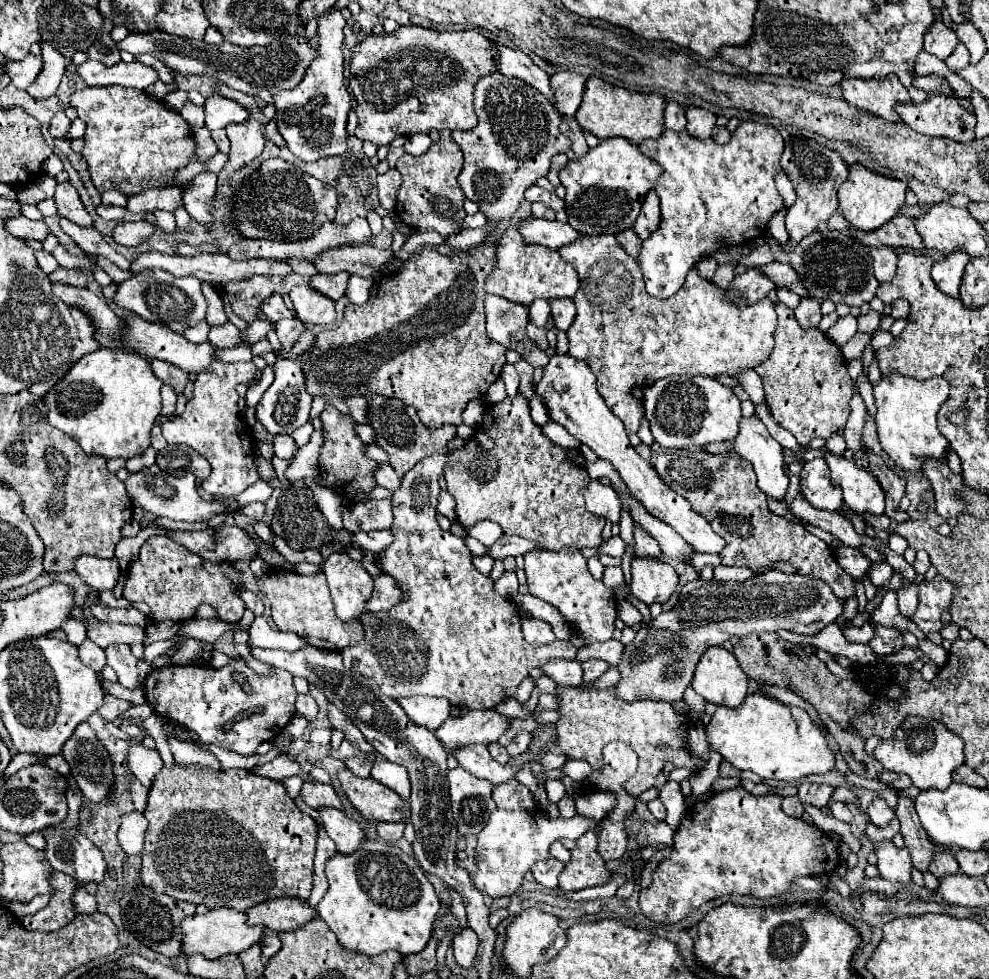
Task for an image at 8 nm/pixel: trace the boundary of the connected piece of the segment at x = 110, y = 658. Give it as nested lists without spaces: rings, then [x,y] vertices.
[[[117,644],[117,646],[107,646],[105,648],[107,654],[107,664],[117,672],[119,676],[119,684],[135,690],[139,688],[139,670],[137,670],[137,658],[131,654],[127,644]]]

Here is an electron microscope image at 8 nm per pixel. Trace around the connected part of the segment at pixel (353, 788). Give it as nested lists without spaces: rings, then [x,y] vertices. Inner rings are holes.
[[[341,770],[339,780],[351,804],[365,816],[385,822],[407,822],[409,802],[373,778],[359,778],[351,770]]]

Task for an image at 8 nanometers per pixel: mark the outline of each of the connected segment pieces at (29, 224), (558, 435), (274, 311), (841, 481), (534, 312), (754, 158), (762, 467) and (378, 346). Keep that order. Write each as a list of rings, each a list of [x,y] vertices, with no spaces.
[[[17,216],[17,218],[11,218],[7,222],[7,230],[11,234],[15,234],[17,238],[25,238],[25,240],[39,240],[43,242],[49,234],[49,228],[45,222],[41,220],[29,220],[25,216]]]
[[[547,422],[545,426],[541,426],[541,432],[557,446],[563,446],[563,448],[573,448],[573,446],[579,446],[577,438],[573,438],[563,426],[555,424],[555,422]]]
[[[279,294],[269,296],[269,300],[265,300],[261,308],[263,308],[263,312],[267,314],[267,318],[271,322],[279,322],[281,318],[293,318],[291,310],[285,306],[285,302],[283,302],[283,298]]]
[[[829,454],[825,462],[829,466],[829,476],[833,484],[841,486],[843,502],[851,510],[873,514],[881,514],[885,510],[885,494],[879,482],[869,472],[843,456]]]
[[[539,298],[535,300],[531,306],[529,306],[529,320],[539,326],[539,328],[545,328],[547,326],[547,320],[551,316],[551,308],[549,308],[549,302]]]
[[[741,122],[739,128],[731,134],[731,142],[729,142],[729,144],[723,144],[723,146],[721,146],[721,144],[715,144],[711,138],[709,138],[709,140],[693,138],[693,136],[689,136],[685,130],[683,130],[683,132],[663,130],[663,134],[661,134],[657,140],[645,140],[645,142],[639,144],[639,150],[641,150],[647,158],[655,160],[655,162],[663,168],[663,174],[661,174],[661,178],[657,178],[657,186],[655,186],[655,192],[657,192],[657,196],[659,196],[659,200],[661,200],[661,222],[659,222],[659,230],[653,232],[653,234],[649,236],[649,240],[643,240],[641,250],[639,250],[639,258],[637,258],[637,260],[639,260],[639,266],[641,266],[641,272],[643,272],[645,290],[647,290],[651,296],[655,296],[655,298],[669,298],[669,296],[673,296],[673,294],[683,286],[687,272],[693,270],[695,264],[697,264],[703,256],[707,256],[707,254],[719,250],[721,245],[722,249],[743,245],[745,242],[749,242],[749,240],[753,240],[753,238],[759,238],[759,236],[763,236],[763,234],[767,232],[767,222],[769,222],[769,218],[771,218],[777,210],[783,208],[783,198],[781,198],[781,194],[777,192],[775,180],[773,180],[775,174],[781,172],[779,158],[781,158],[781,154],[783,154],[783,146],[785,146],[785,144],[783,144],[781,134],[779,134],[773,126],[759,124],[759,122]]]
[[[751,416],[739,422],[739,434],[735,438],[735,452],[747,458],[757,474],[757,486],[763,494],[783,500],[787,494],[789,478],[783,470],[783,448],[771,438],[765,424]]]
[[[489,232],[489,236],[485,238],[485,246],[481,248],[481,252],[457,252],[453,256],[445,256],[439,254],[433,248],[421,248],[419,252],[415,252],[411,258],[407,258],[401,266],[399,272],[391,272],[389,276],[381,278],[379,284],[371,286],[369,292],[369,300],[363,306],[357,304],[347,304],[345,306],[345,316],[343,322],[333,330],[323,330],[315,336],[315,344],[309,346],[299,358],[303,362],[303,370],[305,370],[305,390],[309,390],[309,394],[315,396],[339,396],[339,398],[349,398],[349,396],[369,396],[369,394],[381,394],[387,398],[399,398],[401,402],[413,406],[417,410],[417,416],[421,418],[421,422],[429,428],[437,428],[441,424],[455,424],[459,426],[463,422],[461,414],[467,406],[469,400],[475,398],[483,398],[487,388],[499,378],[499,372],[505,364],[505,352],[507,348],[489,340],[485,334],[485,312],[483,312],[483,302],[485,302],[485,280],[491,274],[491,270],[495,268],[495,248],[497,248],[497,238],[491,238],[495,232]]]

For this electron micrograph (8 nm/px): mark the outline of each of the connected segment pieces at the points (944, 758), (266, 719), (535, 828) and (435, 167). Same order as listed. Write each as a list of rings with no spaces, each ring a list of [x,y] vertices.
[[[919,716],[907,718],[901,724],[901,728],[897,728],[893,738],[879,742],[877,748],[873,750],[873,758],[879,760],[885,770],[907,774],[913,786],[917,786],[919,790],[925,790],[925,788],[945,790],[951,784],[953,770],[965,762],[963,740],[951,734],[941,722],[919,718]]]
[[[241,658],[219,670],[197,664],[153,668],[143,682],[147,704],[155,714],[193,730],[205,744],[241,756],[251,756],[261,742],[271,742],[291,722],[293,690],[293,678],[285,670],[275,668],[271,676],[257,676]]]
[[[517,780],[497,784],[493,788],[493,800],[495,800],[496,810],[494,810],[485,828],[477,834],[477,872],[471,876],[473,884],[491,898],[501,898],[501,896],[511,896],[517,892],[521,886],[521,880],[525,872],[539,860],[545,858],[549,860],[549,846],[559,840],[559,838],[577,838],[585,834],[587,828],[593,828],[595,822],[589,818],[573,816],[571,820],[563,818],[549,818],[545,810],[535,804],[533,794],[529,788]]]
[[[439,140],[433,142],[427,154],[411,156],[403,154],[395,166],[401,176],[403,184],[397,190],[397,204],[395,212],[399,220],[413,230],[437,230],[441,236],[461,232],[461,222],[465,218],[463,202],[465,194],[457,184],[457,176],[463,168],[463,152],[455,140]]]

